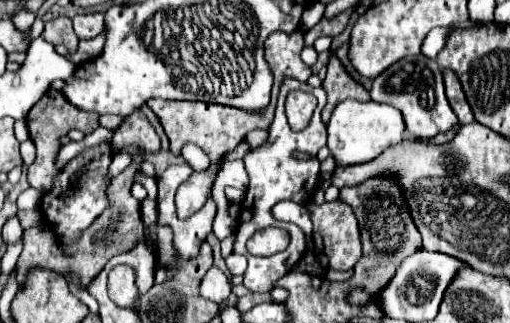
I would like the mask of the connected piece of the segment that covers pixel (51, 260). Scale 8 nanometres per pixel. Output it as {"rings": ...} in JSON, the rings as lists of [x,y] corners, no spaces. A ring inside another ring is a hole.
{"rings":[[[148,161],[132,163],[122,174],[118,174],[106,190],[108,208],[82,232],[78,242],[62,244],[54,232],[50,234],[48,226],[24,230],[24,250],[18,258],[18,282],[22,284],[24,274],[28,272],[30,266],[42,266],[42,268],[50,268],[58,274],[64,274],[68,278],[76,278],[80,288],[88,288],[88,284],[98,276],[98,272],[102,272],[104,264],[112,256],[132,250],[144,238],[144,222],[142,222],[142,214],[140,214],[140,202],[134,200],[130,194],[130,181],[134,181],[136,170],[142,170],[144,174],[155,177],[154,165]]]}

